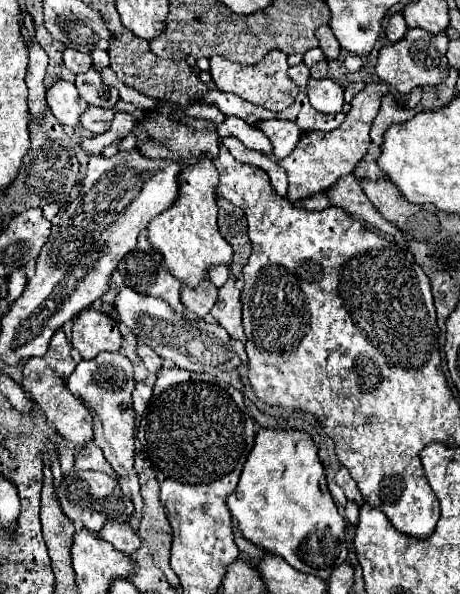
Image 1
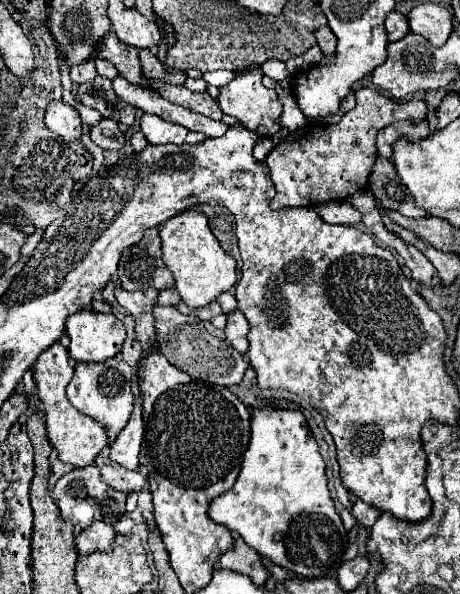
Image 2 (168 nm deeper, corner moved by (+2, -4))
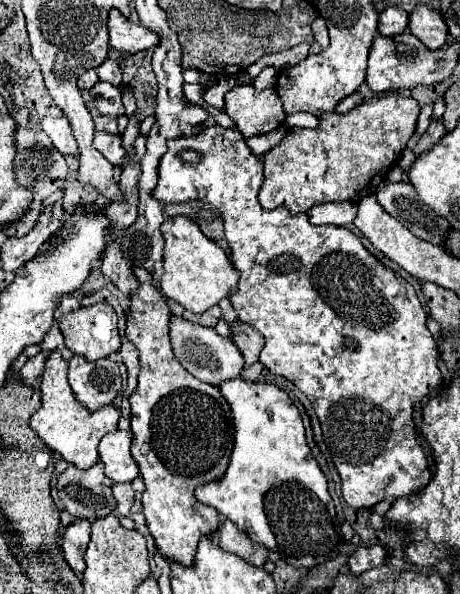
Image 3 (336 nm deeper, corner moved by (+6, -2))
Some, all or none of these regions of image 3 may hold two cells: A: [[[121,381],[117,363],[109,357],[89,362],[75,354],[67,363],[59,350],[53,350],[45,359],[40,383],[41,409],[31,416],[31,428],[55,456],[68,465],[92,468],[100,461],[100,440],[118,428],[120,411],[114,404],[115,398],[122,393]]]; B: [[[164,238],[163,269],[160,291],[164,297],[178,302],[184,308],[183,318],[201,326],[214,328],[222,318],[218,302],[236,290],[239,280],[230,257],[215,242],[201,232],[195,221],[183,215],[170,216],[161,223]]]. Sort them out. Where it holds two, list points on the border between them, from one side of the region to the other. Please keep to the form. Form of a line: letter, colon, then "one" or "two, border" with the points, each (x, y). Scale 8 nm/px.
A: two, border (68, 363), (67, 383), (72, 395), (88, 411), (96, 411), (103, 405), (113, 406)
B: two, border (217, 305), (212, 305), (200, 312), (193, 312), (189, 309), (184, 310)

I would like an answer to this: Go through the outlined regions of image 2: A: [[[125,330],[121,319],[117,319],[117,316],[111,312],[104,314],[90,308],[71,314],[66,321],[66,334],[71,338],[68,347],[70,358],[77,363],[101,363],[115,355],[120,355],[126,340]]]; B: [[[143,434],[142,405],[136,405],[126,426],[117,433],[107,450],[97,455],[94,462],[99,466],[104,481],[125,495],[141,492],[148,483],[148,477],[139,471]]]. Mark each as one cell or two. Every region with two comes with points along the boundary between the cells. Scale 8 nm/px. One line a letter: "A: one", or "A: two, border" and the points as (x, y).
A: one
B: two, border (107, 450), (106, 453), (121, 466), (131, 470), (138, 469)

